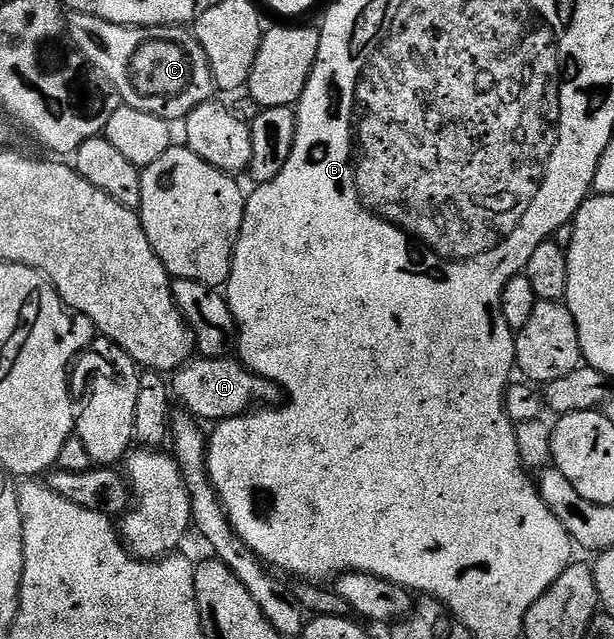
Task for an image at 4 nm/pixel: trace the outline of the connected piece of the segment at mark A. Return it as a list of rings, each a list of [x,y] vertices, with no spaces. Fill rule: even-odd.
[[[233,357],[223,359],[194,358],[176,372],[171,379],[171,395],[186,407],[190,416],[201,419],[233,419],[246,414],[258,405],[273,405],[282,398],[283,392],[276,383],[253,374],[244,363]]]

